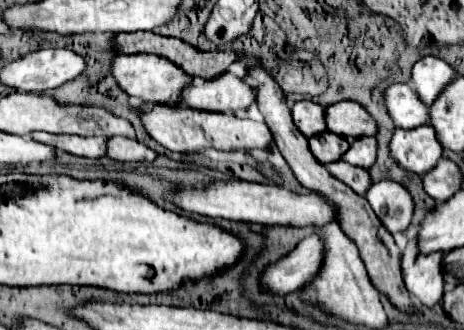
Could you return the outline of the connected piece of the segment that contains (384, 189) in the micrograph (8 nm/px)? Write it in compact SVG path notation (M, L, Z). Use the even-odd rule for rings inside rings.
M395 180L375 182L367 190L367 200L389 232L405 230L411 224L415 202L409 190L399 182Z

